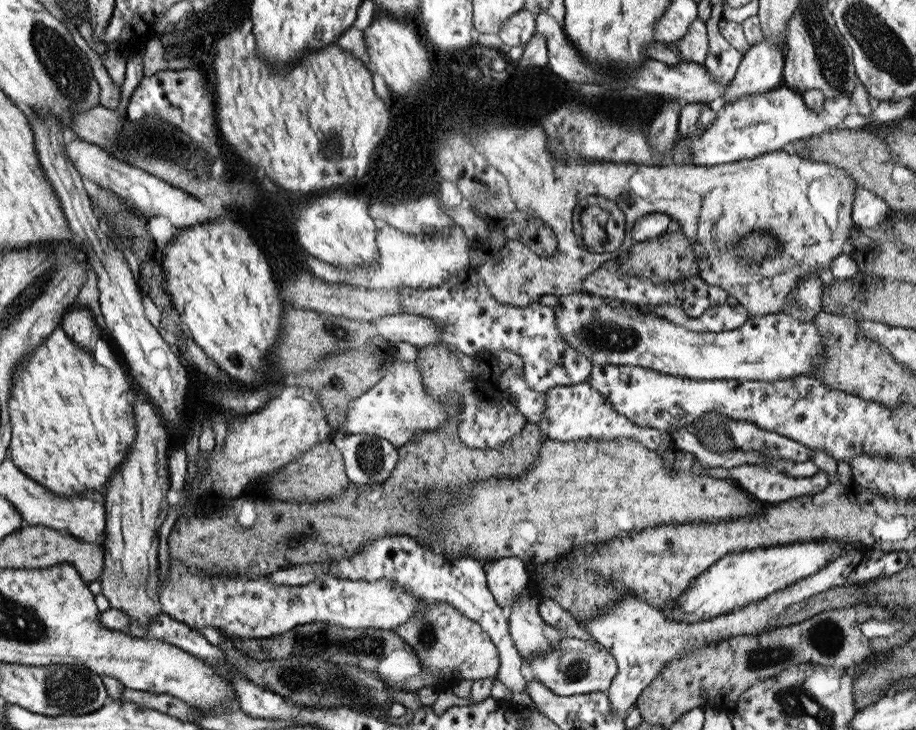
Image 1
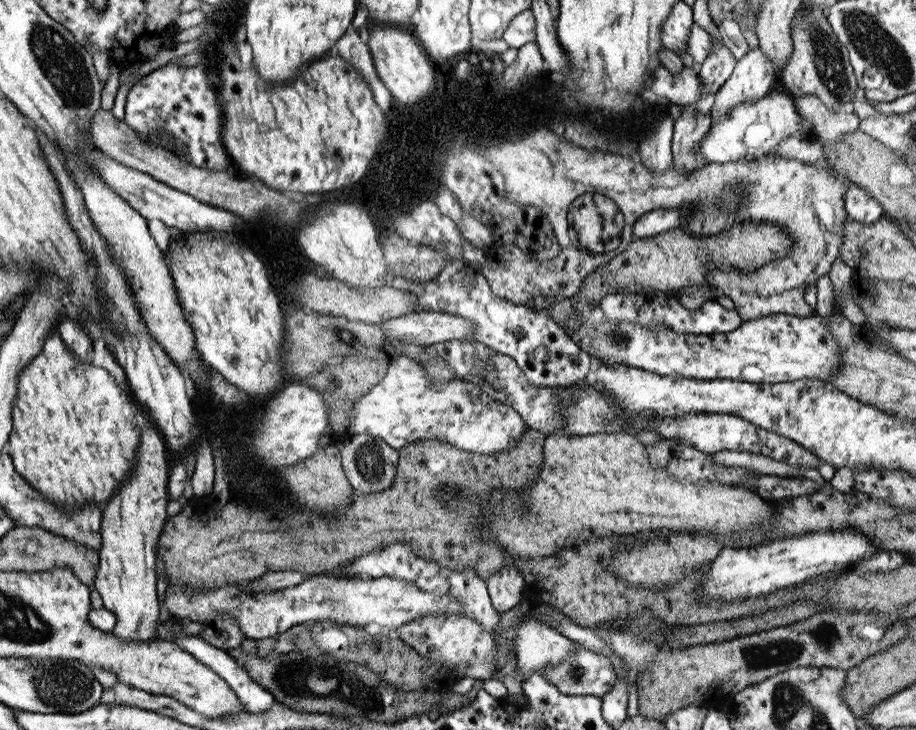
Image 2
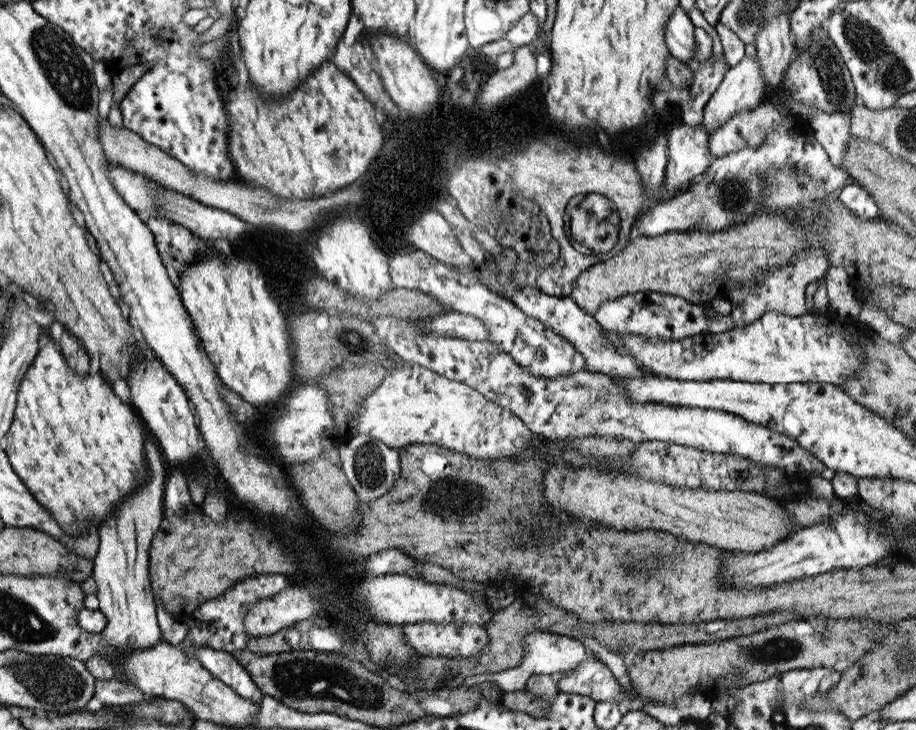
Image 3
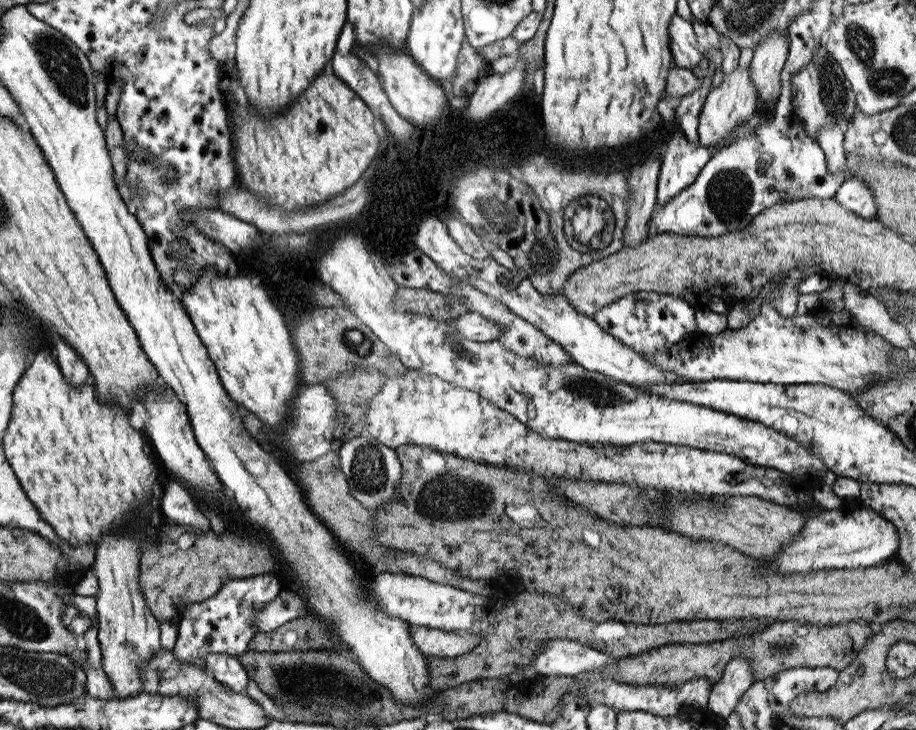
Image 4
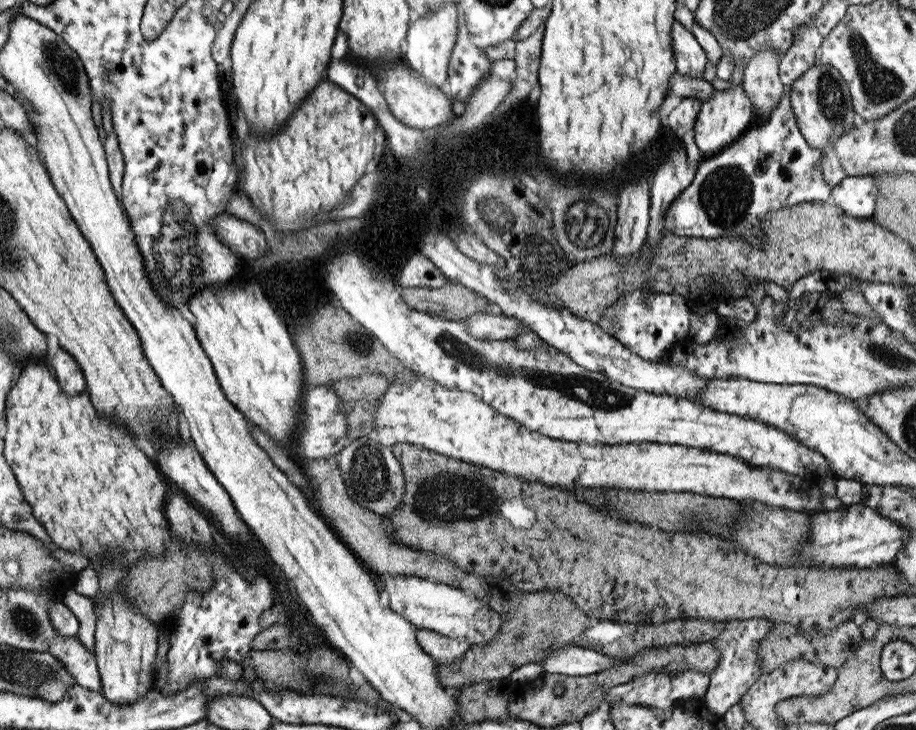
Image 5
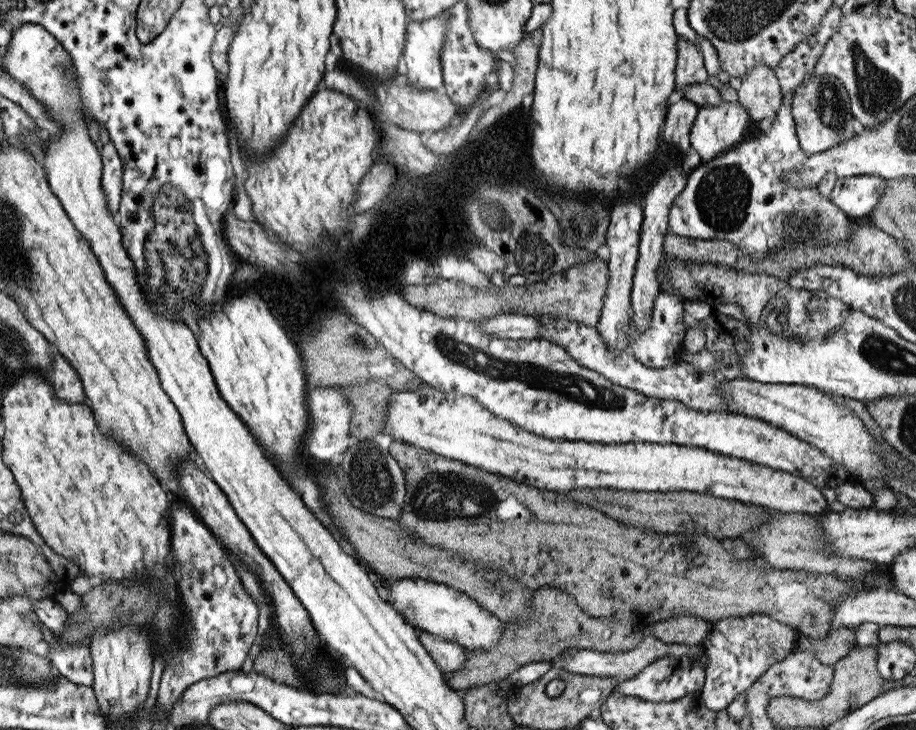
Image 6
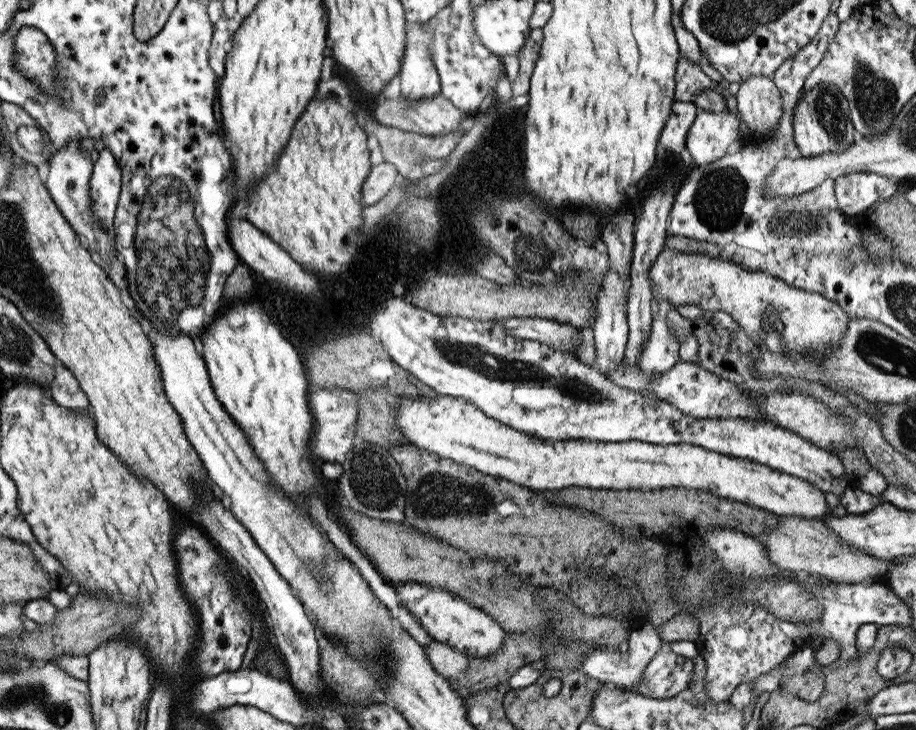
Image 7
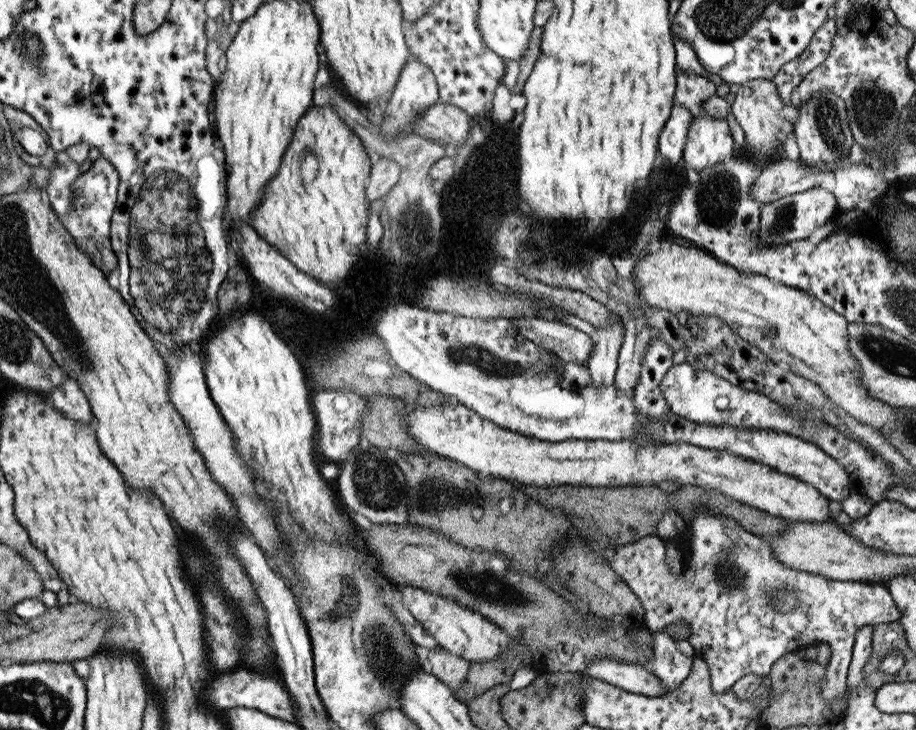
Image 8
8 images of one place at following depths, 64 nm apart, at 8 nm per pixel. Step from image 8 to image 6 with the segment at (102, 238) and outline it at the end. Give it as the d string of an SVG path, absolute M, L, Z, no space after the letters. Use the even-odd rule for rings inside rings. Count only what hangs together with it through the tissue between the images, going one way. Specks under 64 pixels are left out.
M107 143L102 148L102 174L101 187L107 200L107 208L111 214L116 215L120 204L120 195L123 187L123 164L118 156L117 148Z

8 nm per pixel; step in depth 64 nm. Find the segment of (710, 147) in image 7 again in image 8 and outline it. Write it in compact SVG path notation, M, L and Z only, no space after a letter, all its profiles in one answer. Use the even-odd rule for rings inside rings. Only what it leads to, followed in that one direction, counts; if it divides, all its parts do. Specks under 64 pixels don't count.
M710 115L695 117L690 125L683 148L681 167L700 172L735 156L734 141L725 118Z

